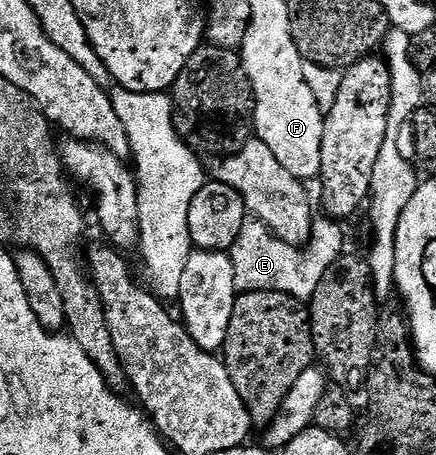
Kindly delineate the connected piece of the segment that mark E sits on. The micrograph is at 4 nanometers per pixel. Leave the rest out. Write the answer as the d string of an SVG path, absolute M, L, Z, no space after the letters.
M246 219L243 230L239 230L239 238L231 249L238 293L286 292L288 296L294 296L302 302L313 299L316 288L323 282L324 274L343 255L345 248L345 236L337 225L340 223L324 219L314 223L311 243L302 248L281 240L262 220Z

